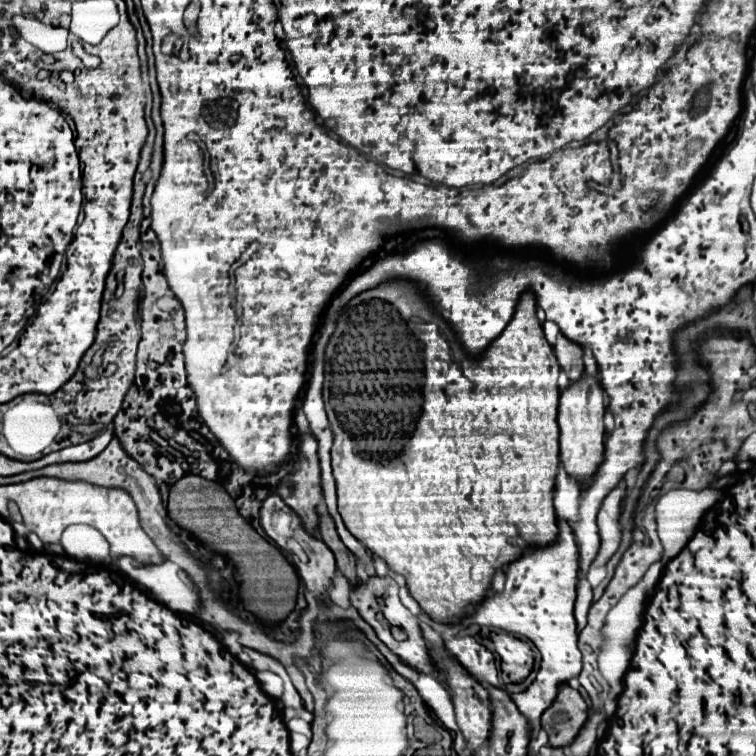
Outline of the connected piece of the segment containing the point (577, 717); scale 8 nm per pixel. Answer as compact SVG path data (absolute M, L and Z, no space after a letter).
M567 684L561 686L555 702L541 716L541 726L549 734L549 746L569 746L579 734L579 730L585 726L587 718L587 704L581 694Z

